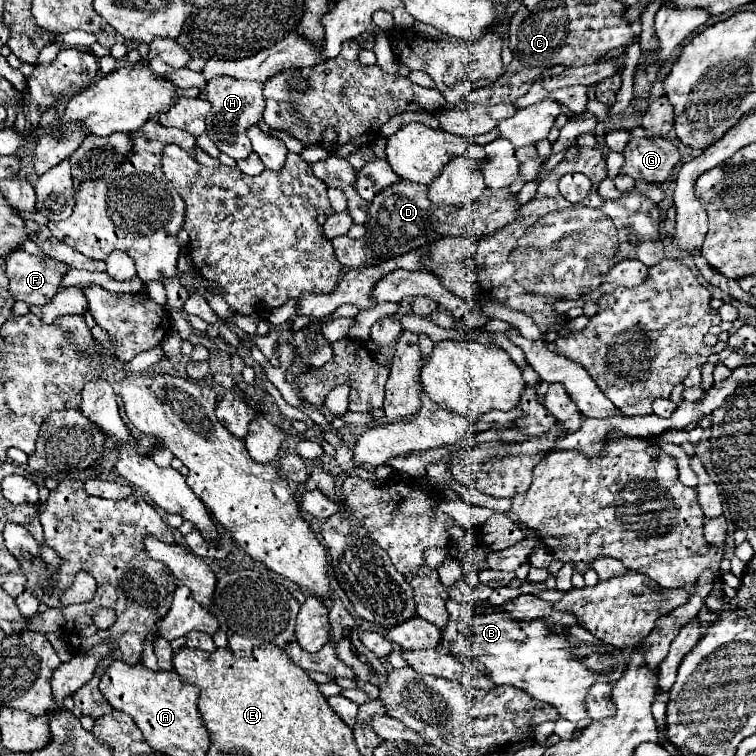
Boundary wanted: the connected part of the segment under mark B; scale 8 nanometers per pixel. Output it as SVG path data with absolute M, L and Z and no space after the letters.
M449 599L447 601L447 613L449 621L445 629L441 631L441 649L453 655L467 655L477 659L485 669L493 683L497 685L513 685L517 689L523 689L531 697L545 701L553 705L561 717L567 721L579 721L587 717L585 711L585 695L589 685L595 681L617 681L625 671L625 653L615 647L607 647L603 641L593 637L587 629L581 625L573 625L571 629L565 629L557 633L557 629L549 629L545 621L509 621L509 613L501 613L501 607L491 605L489 601L481 603L459 603Z

